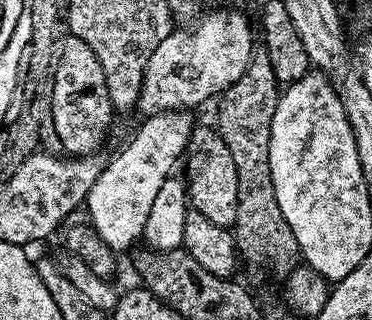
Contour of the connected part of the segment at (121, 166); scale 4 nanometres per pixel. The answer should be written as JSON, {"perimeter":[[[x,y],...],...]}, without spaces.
{"perimeter":[[[180,109],[149,115],[146,123],[135,132],[134,139],[106,167],[98,170],[98,179],[88,192],[84,209],[90,215],[90,225],[96,228],[100,240],[104,240],[111,250],[129,251],[135,245],[133,242],[142,238],[156,195],[164,188],[164,180],[175,173],[174,165],[181,158],[183,161],[187,153],[196,122],[186,114],[189,113],[185,109]]]}

